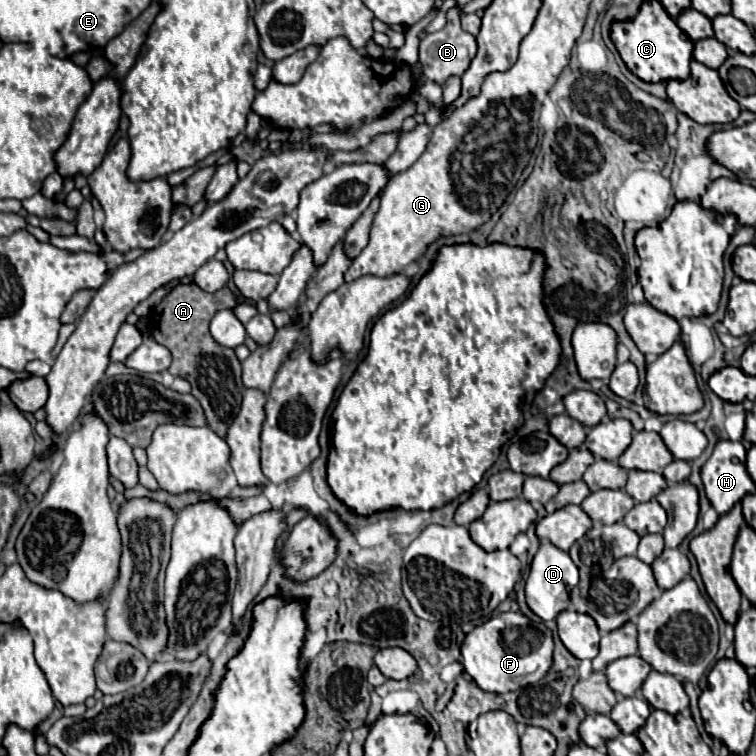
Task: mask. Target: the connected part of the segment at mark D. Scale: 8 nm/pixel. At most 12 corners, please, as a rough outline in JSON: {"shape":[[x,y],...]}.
{"shape":[[549,541],[531,563],[527,605],[543,621],[571,607],[573,559]]}

